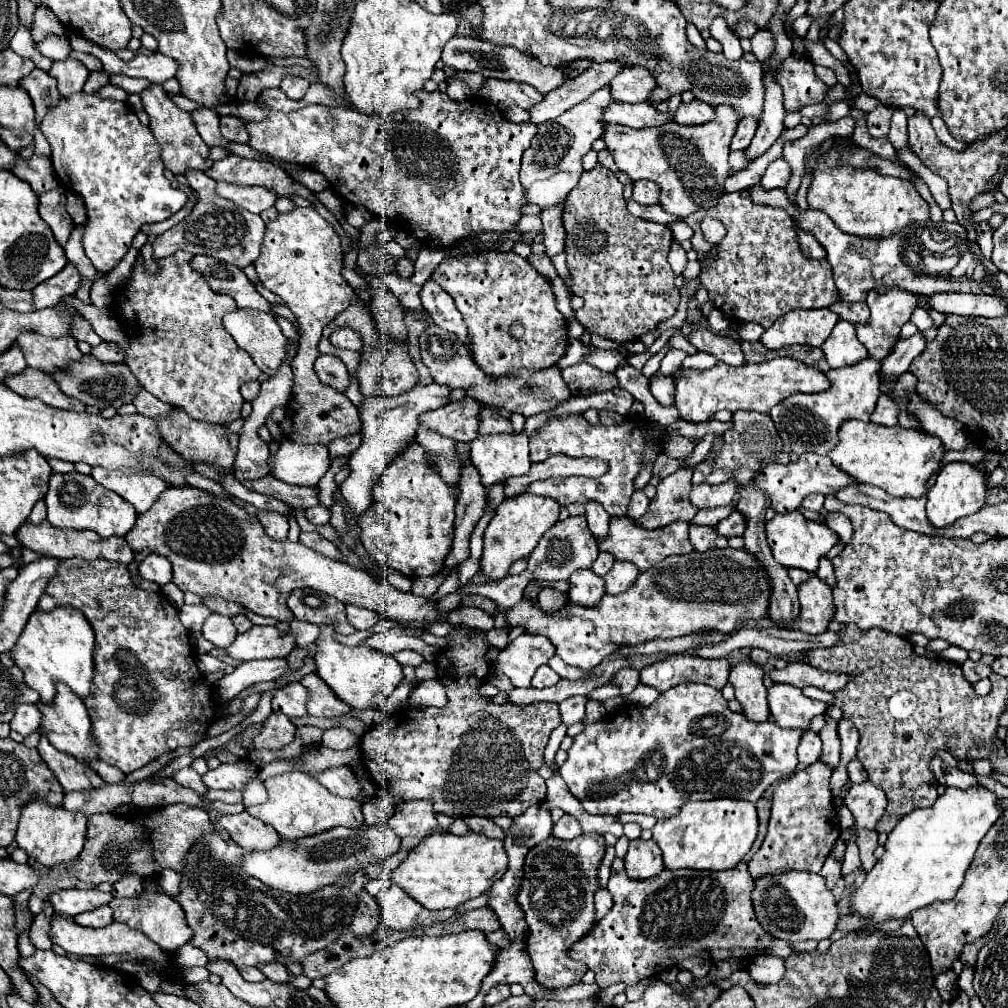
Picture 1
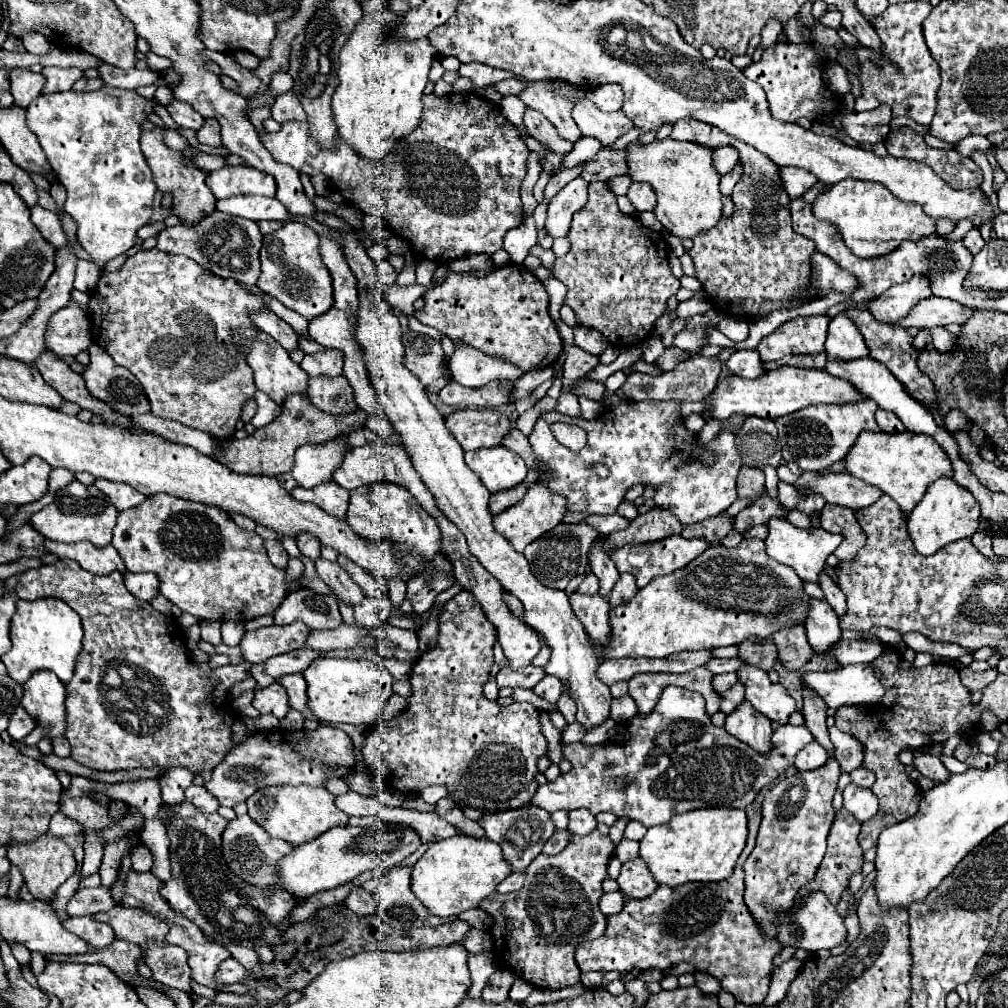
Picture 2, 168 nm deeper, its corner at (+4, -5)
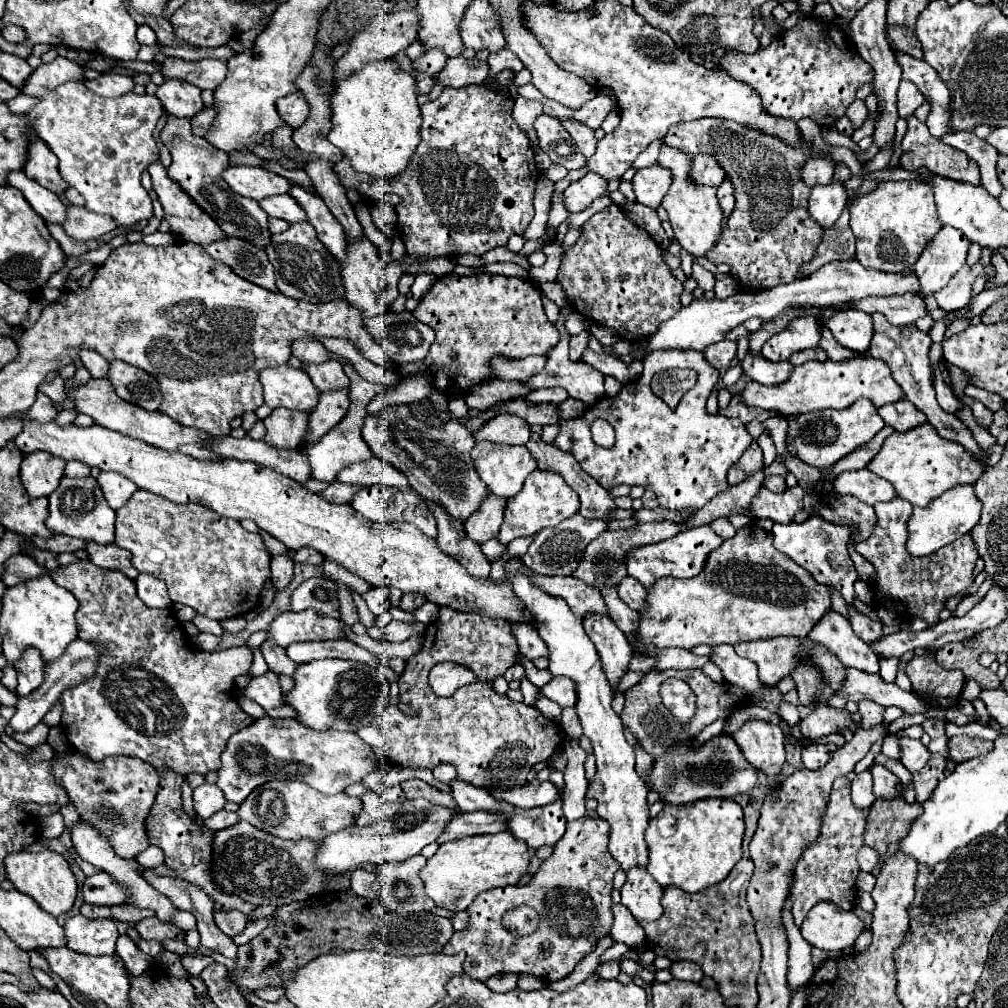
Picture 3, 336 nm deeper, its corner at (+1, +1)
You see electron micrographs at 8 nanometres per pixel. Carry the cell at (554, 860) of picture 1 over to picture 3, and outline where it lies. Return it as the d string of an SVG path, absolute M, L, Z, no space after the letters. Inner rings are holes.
M584 816L580 820L566 824L566 834L554 844L552 856L540 866L536 876L526 886L504 886L494 888L484 894L480 894L472 906L468 908L470 920L468 926L460 932L452 934L452 940L448 940L444 954L458 954L464 952L464 972L480 982L486 982L490 976L498 972L514 972L514 974L534 974L546 982L562 980L566 978L574 966L588 954L592 948L596 948L598 940L610 934L612 928L612 878L618 870L616 860L612 860L608 852L608 834L610 826L600 820L598 816ZM528 904L532 906L540 916L540 928L530 936L514 936L508 930L504 932L502 926L502 914L514 906Z

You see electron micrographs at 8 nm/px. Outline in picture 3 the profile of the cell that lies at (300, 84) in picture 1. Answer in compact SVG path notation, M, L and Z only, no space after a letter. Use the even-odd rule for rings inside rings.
M294 92L294 94L288 94L288 96L280 98L276 102L276 106L278 106L280 118L292 128L302 126L306 122L306 118L310 116L310 106L308 106L302 92Z

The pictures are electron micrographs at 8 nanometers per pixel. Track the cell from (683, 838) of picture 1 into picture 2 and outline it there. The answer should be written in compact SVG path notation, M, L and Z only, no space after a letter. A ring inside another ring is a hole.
M701 808L675 814L669 824L653 826L641 840L641 858L659 884L679 886L683 882L717 882L733 874L735 862L747 842L745 810Z

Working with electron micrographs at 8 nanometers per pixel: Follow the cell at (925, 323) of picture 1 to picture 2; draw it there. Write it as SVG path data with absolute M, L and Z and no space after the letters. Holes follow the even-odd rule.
M931 328L929 334L933 336L933 346L935 346L939 352L947 352L947 350L953 348L955 336L949 334L945 328Z

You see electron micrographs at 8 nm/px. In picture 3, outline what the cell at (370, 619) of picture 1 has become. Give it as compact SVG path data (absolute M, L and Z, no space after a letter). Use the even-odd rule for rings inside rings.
M372 586L368 592L362 594L362 598L366 600L368 608L370 608L376 616L382 614L382 612L386 612L386 610L390 610L390 602L388 602L388 598L390 598L390 590L388 590L388 588Z

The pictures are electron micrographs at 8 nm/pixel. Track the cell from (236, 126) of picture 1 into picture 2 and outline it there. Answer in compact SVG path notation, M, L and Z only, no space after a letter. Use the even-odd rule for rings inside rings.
M207 118L203 128L197 132L197 140L201 144L207 144L207 146L213 146L213 148L219 148L223 146L221 142L221 126L215 118Z

